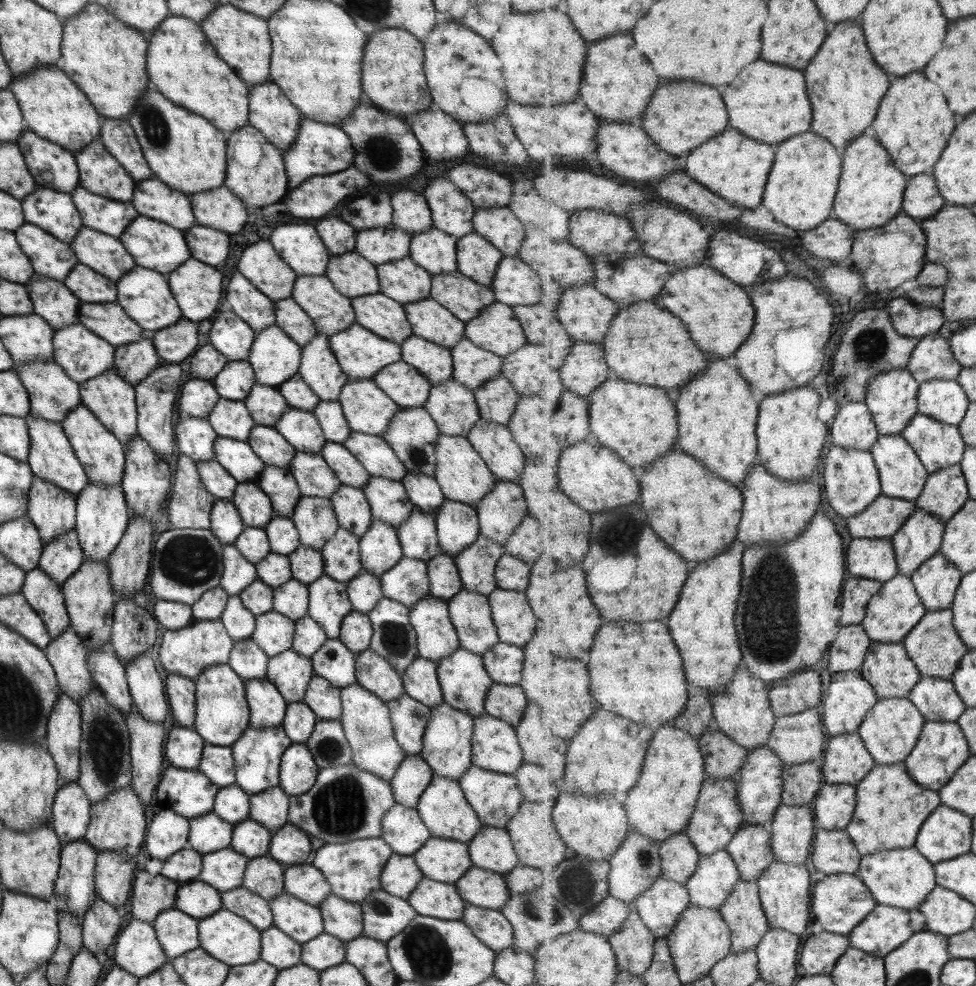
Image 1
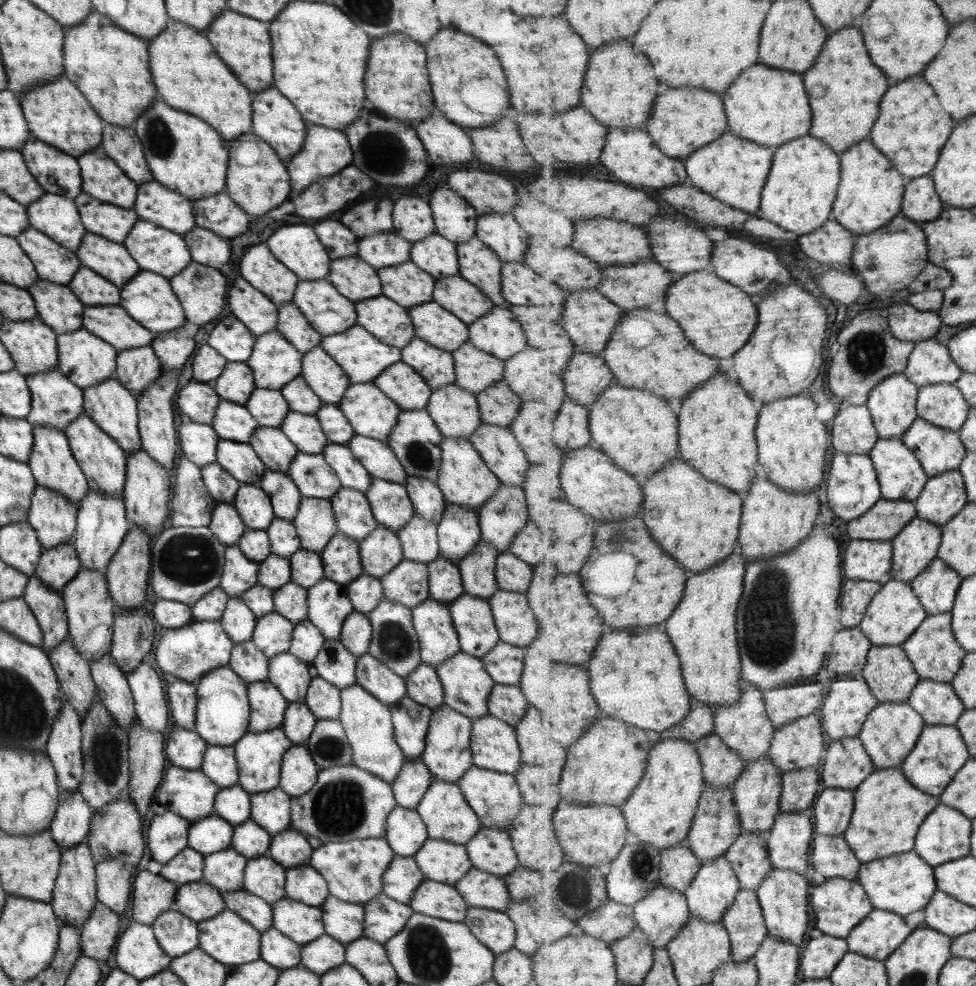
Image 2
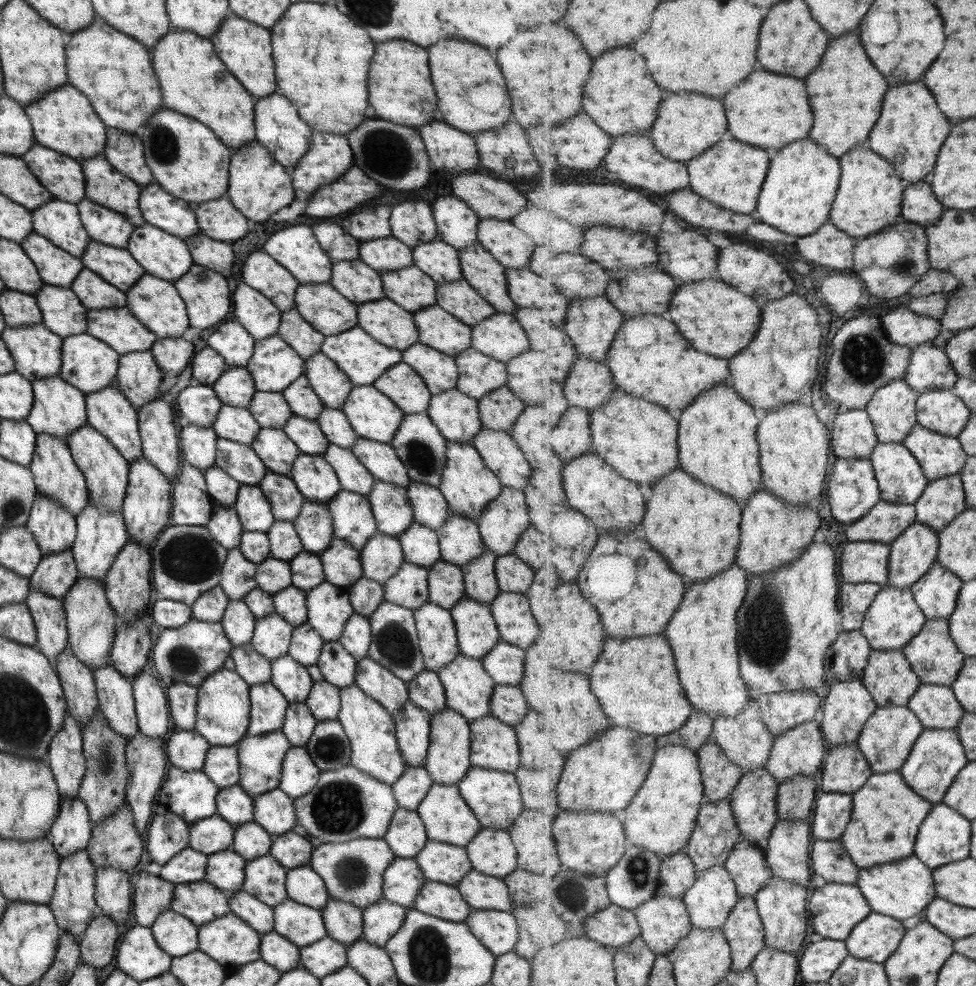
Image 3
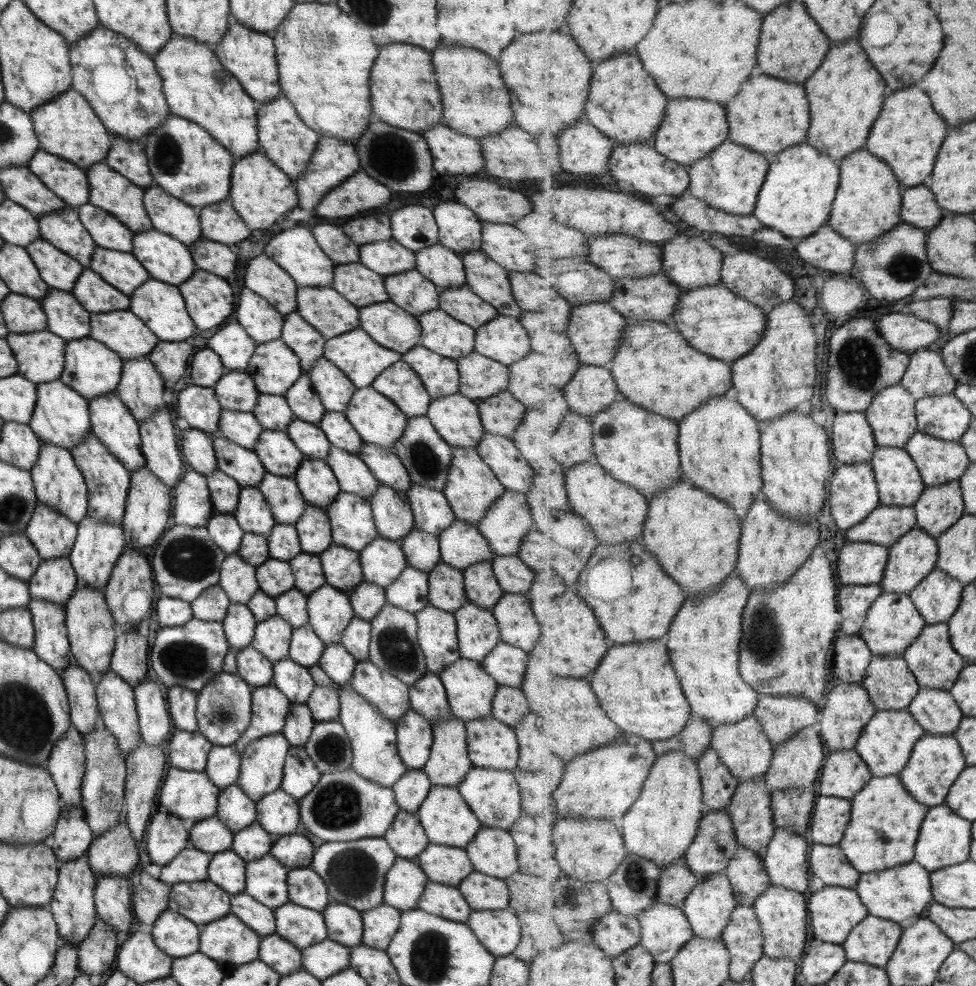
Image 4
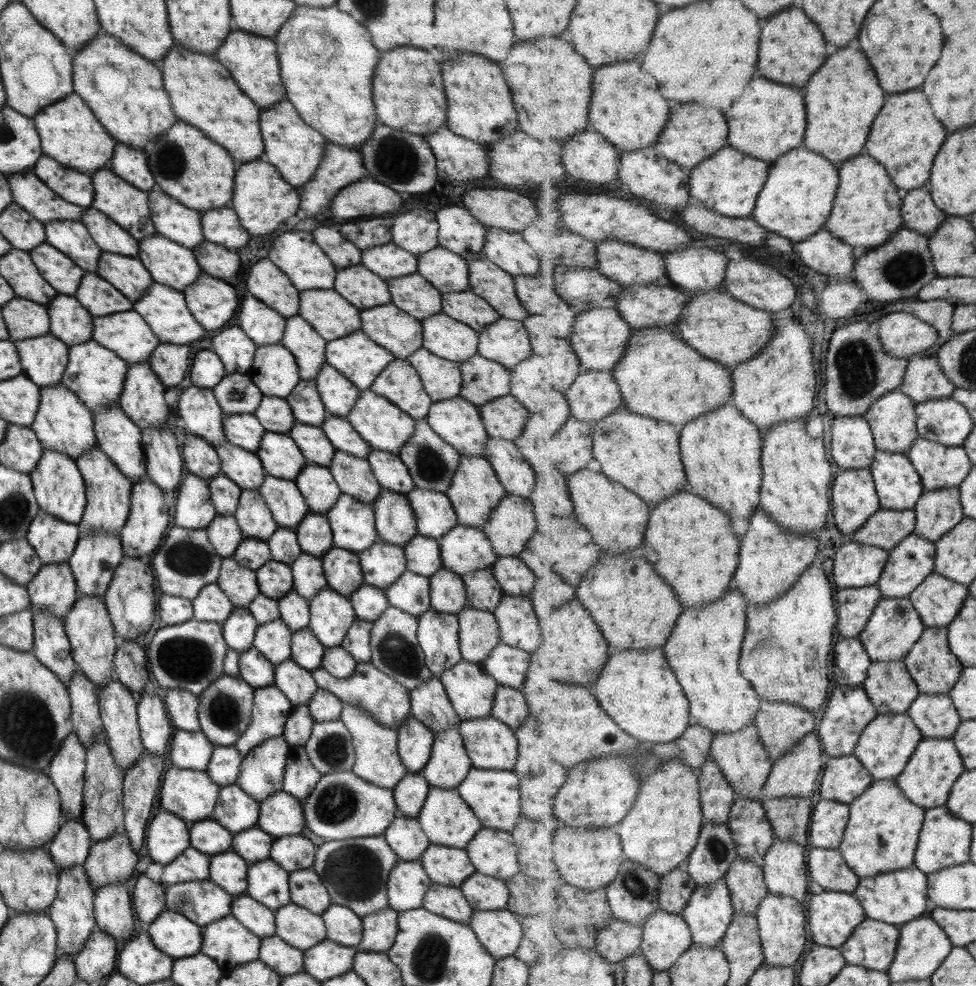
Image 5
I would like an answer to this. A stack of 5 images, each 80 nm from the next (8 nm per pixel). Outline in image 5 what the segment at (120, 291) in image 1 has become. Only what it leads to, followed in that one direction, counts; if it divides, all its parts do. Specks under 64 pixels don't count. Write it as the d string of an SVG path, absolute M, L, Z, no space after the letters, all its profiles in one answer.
M152 281L152 285L146 290L145 295L137 300L137 303L132 304L131 310L137 312L137 314L141 314L143 322L149 326L149 329L153 332L159 343L188 346L205 336L205 330L189 314L189 310L187 310L186 303L184 302L184 295L154 281Z

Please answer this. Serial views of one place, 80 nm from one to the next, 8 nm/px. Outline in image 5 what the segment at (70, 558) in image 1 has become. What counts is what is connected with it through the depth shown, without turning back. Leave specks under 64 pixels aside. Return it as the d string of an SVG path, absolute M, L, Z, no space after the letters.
M66 562L43 564L25 588L32 614L42 610L62 618L77 599L75 579Z

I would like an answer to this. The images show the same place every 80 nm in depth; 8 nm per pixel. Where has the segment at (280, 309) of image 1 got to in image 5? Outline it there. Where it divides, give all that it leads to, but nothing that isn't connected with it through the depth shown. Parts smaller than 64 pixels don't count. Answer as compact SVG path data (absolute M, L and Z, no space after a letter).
M298 315L286 318L280 343L295 358L300 380L313 381L325 364L326 341Z

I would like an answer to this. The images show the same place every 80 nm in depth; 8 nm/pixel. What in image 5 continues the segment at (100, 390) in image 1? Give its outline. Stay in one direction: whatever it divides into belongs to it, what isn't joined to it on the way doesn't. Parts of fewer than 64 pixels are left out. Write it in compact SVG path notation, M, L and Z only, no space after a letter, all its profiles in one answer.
M117 403L98 410L92 417L94 420L93 434L95 434L97 448L105 453L109 462L129 482L139 482L146 476L145 457L140 442L140 429L130 421L130 418L123 414Z

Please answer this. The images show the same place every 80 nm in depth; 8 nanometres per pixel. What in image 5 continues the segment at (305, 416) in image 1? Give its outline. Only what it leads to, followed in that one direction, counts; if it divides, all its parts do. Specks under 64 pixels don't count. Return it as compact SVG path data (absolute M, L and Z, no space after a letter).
M295 421L288 436L298 447L307 463L328 467L334 455L334 448L323 435L320 427L307 426Z

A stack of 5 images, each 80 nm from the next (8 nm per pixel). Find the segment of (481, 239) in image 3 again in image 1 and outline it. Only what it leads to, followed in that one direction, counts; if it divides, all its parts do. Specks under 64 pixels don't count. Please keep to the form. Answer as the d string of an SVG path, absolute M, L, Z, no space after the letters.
M507 207L475 209L472 227L503 256L518 256L525 228Z

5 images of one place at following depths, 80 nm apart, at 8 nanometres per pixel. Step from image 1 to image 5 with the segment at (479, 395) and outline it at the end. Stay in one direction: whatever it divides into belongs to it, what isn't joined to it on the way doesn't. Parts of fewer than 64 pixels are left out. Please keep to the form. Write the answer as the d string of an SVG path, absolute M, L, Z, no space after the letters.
M506 394L478 407L485 433L493 439L513 443L521 435L530 413L513 396Z

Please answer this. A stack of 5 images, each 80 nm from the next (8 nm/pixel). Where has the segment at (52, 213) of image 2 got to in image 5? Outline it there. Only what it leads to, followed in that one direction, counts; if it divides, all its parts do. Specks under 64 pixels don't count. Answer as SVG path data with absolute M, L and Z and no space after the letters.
M58 220L46 222L43 226L49 246L65 254L85 273L96 272L101 251L83 223L79 220Z

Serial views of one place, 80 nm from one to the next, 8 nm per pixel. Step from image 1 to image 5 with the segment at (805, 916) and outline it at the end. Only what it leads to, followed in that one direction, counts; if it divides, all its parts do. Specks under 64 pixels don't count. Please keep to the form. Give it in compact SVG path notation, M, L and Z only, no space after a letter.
M768 893L757 909L756 917L760 926L760 937L764 947L765 962L775 966L793 966L803 956L807 946L807 916L803 910L803 903L793 896Z

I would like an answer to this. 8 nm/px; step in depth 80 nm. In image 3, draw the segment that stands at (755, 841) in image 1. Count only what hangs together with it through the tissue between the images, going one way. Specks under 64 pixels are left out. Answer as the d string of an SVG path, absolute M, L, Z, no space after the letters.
M740 840L724 867L732 874L740 896L756 896L774 877L766 852L751 841Z

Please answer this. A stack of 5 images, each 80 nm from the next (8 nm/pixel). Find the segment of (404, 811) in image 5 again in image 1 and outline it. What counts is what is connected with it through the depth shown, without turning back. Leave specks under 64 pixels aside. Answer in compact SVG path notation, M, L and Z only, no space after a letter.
M419 753L406 755L388 783L393 801L400 806L415 809L432 776L431 769Z

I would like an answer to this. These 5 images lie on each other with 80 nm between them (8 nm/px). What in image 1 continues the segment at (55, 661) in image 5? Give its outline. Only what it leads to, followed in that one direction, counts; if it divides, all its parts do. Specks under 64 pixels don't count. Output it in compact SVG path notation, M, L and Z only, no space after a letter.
M34 568L25 573L20 593L44 624L50 640L69 627L60 585L51 581L43 570Z

